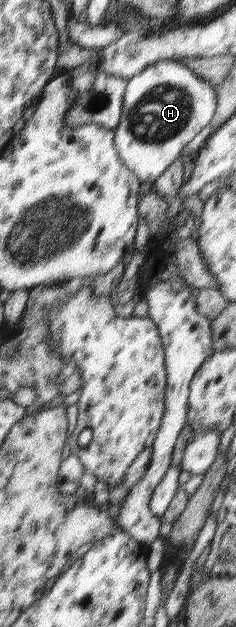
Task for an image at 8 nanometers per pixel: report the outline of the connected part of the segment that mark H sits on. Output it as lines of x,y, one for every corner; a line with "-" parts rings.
158,60
127,79
113,144
122,163
141,182
154,181
180,156
182,148
211,123
217,90
179,60

